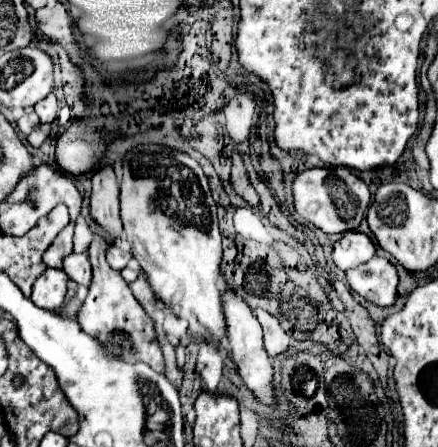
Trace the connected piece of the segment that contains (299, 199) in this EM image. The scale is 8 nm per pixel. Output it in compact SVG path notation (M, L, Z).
M312 167L302 171L294 181L294 207L304 223L312 223L328 235L346 233L360 227L372 195L368 185L346 167Z

